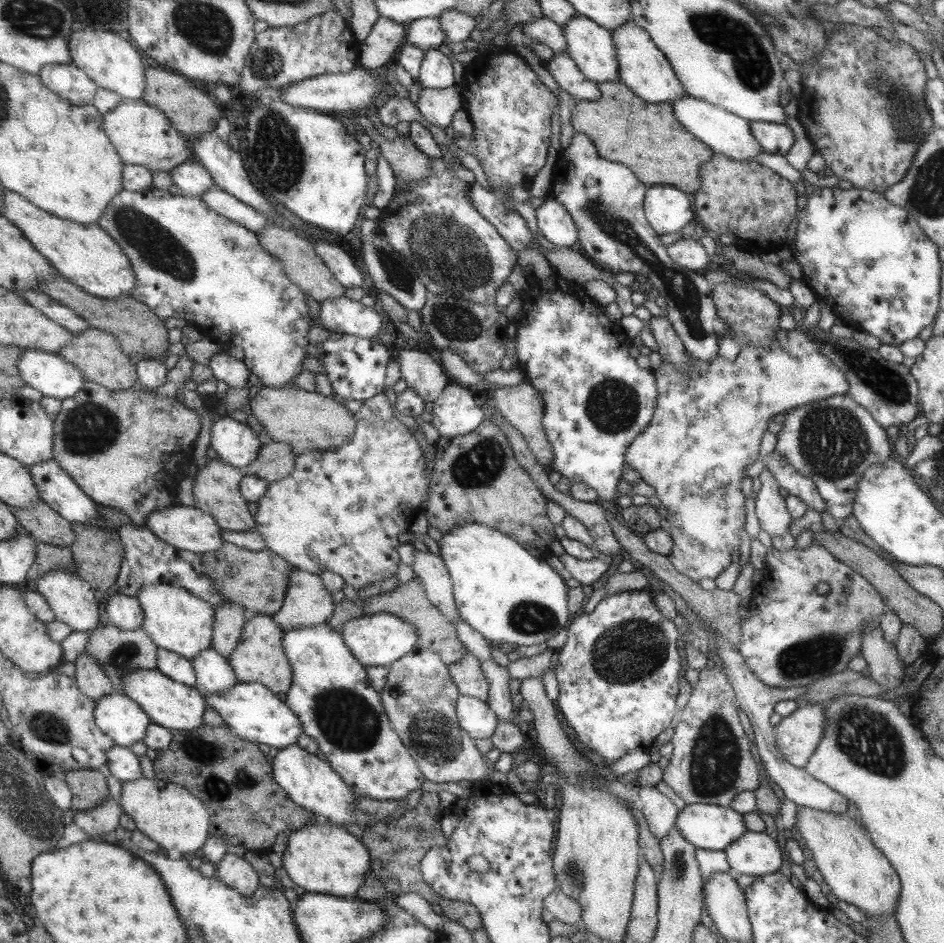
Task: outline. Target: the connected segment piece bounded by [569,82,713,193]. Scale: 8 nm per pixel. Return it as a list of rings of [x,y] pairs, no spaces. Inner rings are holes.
[[[619,82],[597,83],[597,88],[600,90],[599,100],[575,101],[569,118],[573,133],[587,136],[596,148],[596,152],[601,152],[601,156],[605,156],[605,160],[617,160],[621,164],[629,164],[629,168],[633,168],[633,172],[637,172],[636,179],[642,181],[646,186],[671,185],[680,189],[681,192],[690,193],[699,190],[700,166],[712,159],[713,152],[708,145],[697,140],[697,137],[681,126],[672,113],[673,106],[667,102],[646,103],[631,89]]]

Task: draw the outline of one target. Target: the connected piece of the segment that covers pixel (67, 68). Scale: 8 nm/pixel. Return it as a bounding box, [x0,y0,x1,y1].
[40,64,99,106]

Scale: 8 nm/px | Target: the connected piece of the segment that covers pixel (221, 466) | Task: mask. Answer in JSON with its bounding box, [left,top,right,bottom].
[192,458,257,532]

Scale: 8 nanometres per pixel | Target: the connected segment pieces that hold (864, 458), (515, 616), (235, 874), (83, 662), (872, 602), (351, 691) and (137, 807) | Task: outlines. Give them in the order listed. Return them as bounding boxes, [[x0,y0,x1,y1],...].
[[773,393,891,523],[438,523,569,646],[217,853,262,896],[75,653,115,704],[738,544,885,688],[284,623,425,800],[119,778,211,858]]

